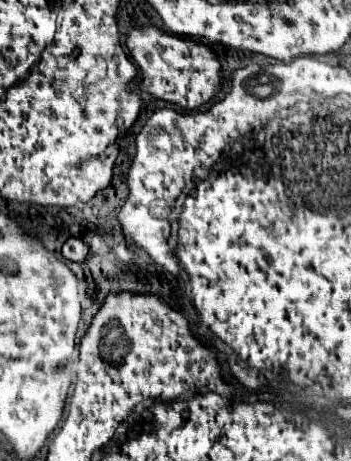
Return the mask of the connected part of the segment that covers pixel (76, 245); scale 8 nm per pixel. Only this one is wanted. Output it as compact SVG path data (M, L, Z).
M69 237L63 245L63 257L69 261L83 261L89 253L89 245L79 237Z

